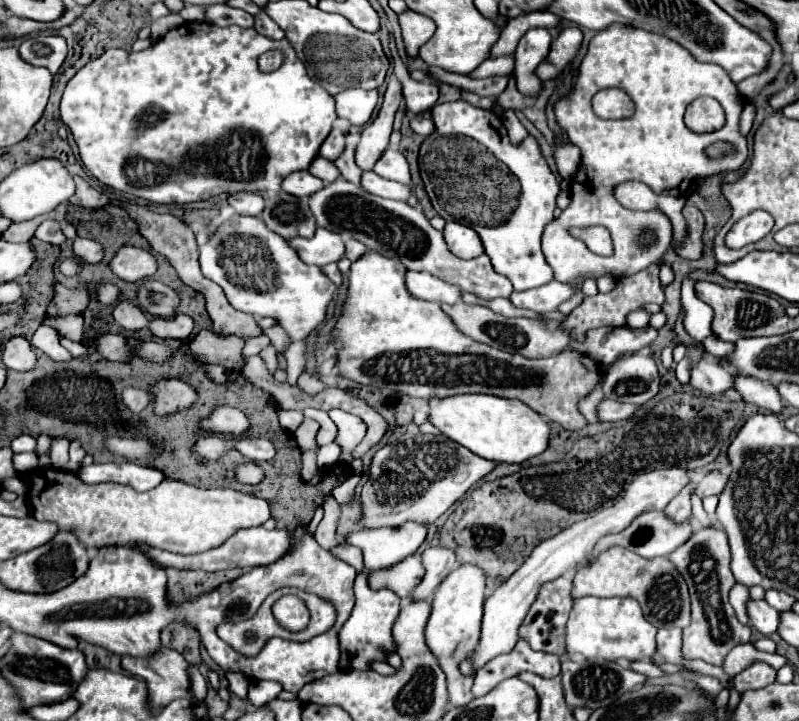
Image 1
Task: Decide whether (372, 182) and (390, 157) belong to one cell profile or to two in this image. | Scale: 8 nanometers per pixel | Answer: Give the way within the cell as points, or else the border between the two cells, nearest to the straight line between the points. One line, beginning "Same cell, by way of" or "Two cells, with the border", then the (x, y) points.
Two cells, with the border (373, 171), (376, 172), (378, 176), (411, 185)

